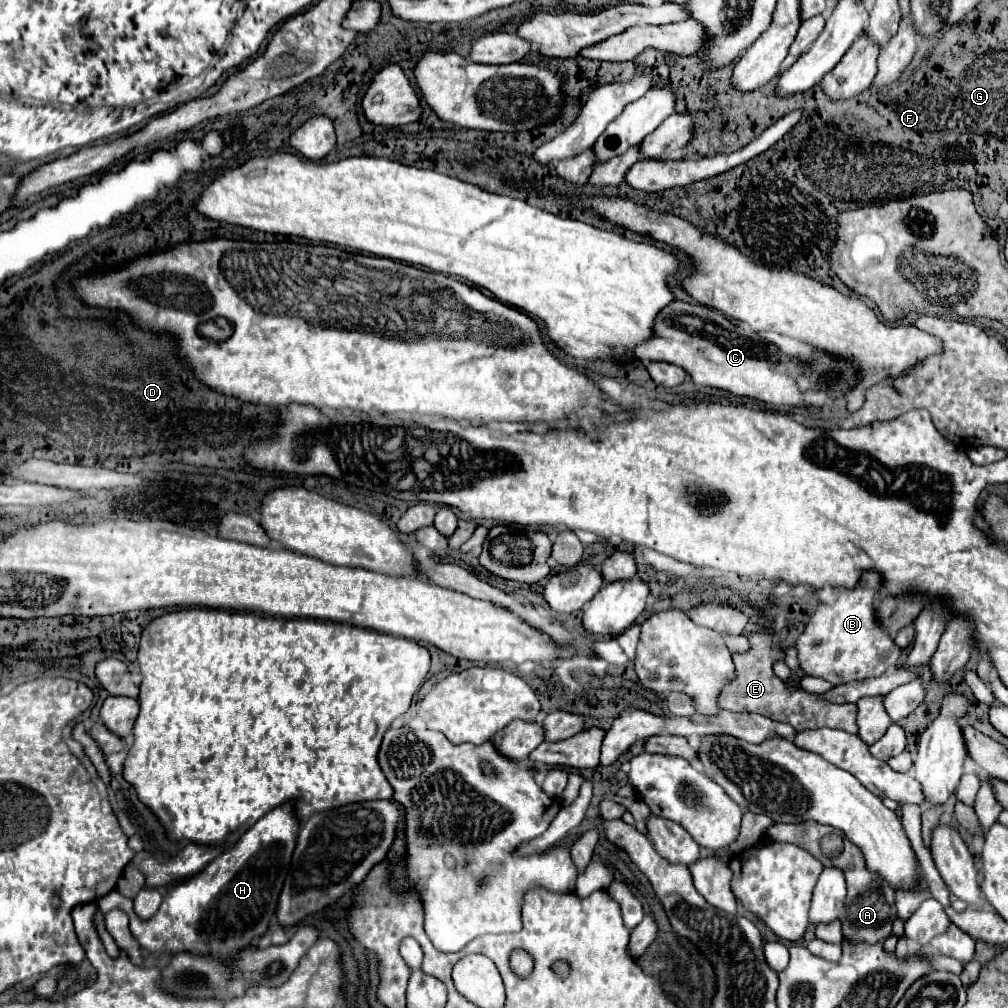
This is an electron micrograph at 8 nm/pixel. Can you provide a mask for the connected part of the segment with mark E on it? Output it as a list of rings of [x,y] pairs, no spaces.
[[[751,635],[749,637],[751,651],[743,655],[733,655],[735,661],[735,683],[727,687],[727,695],[719,699],[719,705],[729,711],[737,713],[759,713],[767,715],[769,719],[779,719],[783,723],[791,723],[795,731],[805,731],[805,729],[821,729],[821,727],[833,727],[833,729],[843,729],[847,733],[857,733],[857,705],[855,703],[843,703],[843,705],[833,705],[833,703],[823,703],[813,693],[807,693],[805,689],[799,687],[799,691],[787,691],[787,685],[775,677],[771,665],[775,659],[781,659],[781,651],[775,649],[775,641],[763,635]]]

